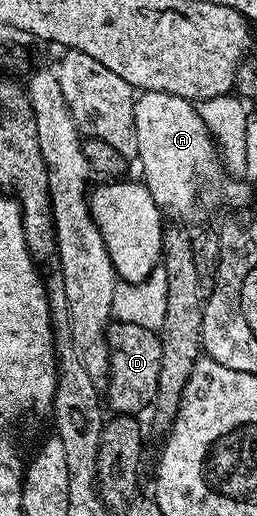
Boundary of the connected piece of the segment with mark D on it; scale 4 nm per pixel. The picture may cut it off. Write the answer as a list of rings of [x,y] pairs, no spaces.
[[[114,322],[106,330],[106,344],[110,348],[110,375],[104,384],[104,400],[109,411],[138,414],[141,408],[149,409],[154,403],[156,382],[160,382],[162,343],[158,332],[144,326]]]

